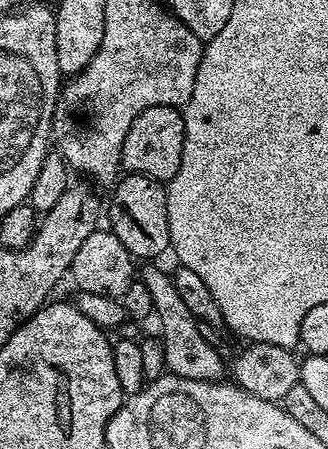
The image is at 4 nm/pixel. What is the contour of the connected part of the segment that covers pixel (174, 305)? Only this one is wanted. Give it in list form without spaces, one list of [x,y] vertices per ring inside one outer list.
[[[150,262],[141,269],[140,282],[148,286],[148,291],[154,299],[154,310],[156,321],[162,327],[160,343],[166,353],[166,367],[173,375],[192,378],[193,380],[212,380],[217,381],[222,372],[223,353],[219,349],[213,348],[201,337],[198,329],[199,321],[188,310],[184,298],[180,298],[180,290],[176,290],[174,277],[169,271],[165,272],[162,268],[157,268],[157,263]]]

